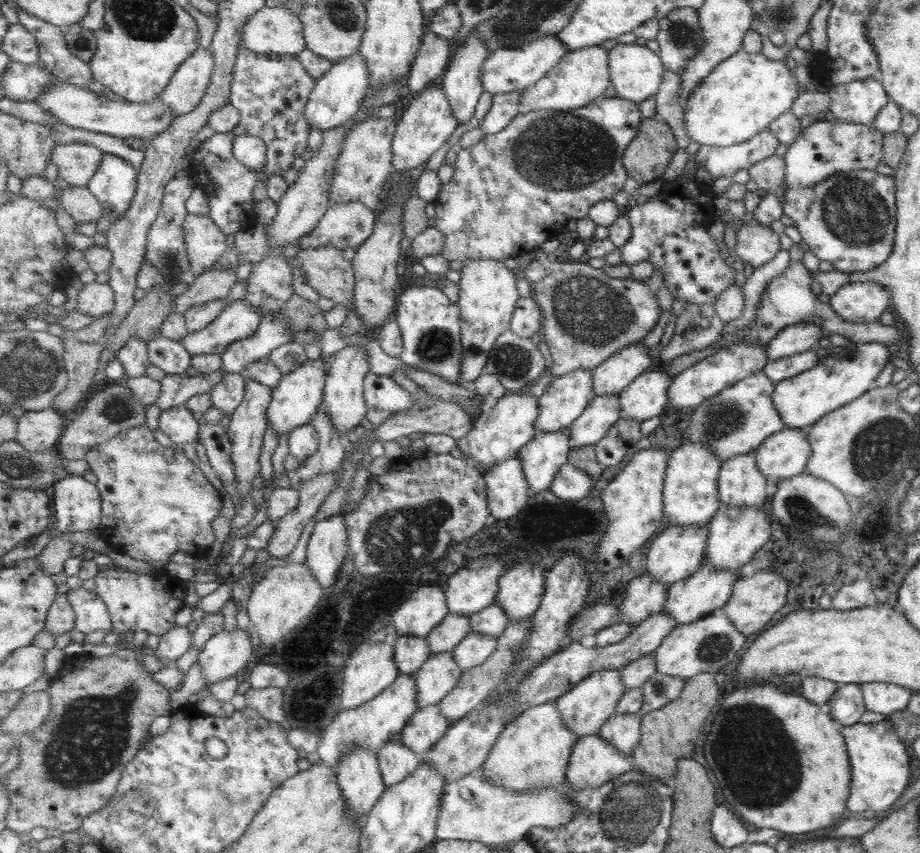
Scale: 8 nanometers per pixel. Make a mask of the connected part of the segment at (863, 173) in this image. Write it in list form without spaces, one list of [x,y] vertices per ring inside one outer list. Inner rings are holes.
[[[865,168],[834,173],[820,184],[787,189],[783,213],[794,220],[802,241],[820,260],[828,260],[844,273],[868,272],[892,252],[897,225],[895,192],[892,175]]]

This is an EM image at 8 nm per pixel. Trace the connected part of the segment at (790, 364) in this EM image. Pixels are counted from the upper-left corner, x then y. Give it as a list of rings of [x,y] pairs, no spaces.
[[[808,350],[789,357],[768,361],[762,371],[773,383],[776,383],[811,369],[817,365],[818,361],[818,355],[812,350]]]

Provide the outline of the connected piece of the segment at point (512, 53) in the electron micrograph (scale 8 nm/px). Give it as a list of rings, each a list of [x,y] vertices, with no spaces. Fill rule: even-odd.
[[[558,35],[539,36],[533,43],[526,43],[521,48],[500,48],[491,55],[483,69],[485,90],[493,95],[525,91],[548,76],[556,66],[568,57],[570,50]]]

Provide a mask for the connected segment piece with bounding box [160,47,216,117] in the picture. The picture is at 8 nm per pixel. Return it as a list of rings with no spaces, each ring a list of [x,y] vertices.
[[[200,48],[176,73],[171,85],[160,97],[173,108],[177,116],[196,110],[204,102],[216,71],[216,58],[212,49]]]

